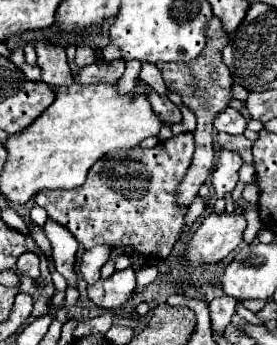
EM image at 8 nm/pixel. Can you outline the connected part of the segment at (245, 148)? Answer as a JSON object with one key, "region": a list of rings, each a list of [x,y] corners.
{"region":[[[219,133],[219,147],[221,149],[229,149],[241,155],[241,159],[245,163],[253,163],[253,155],[251,155],[251,143],[243,137],[243,135],[229,135],[229,133]]]}

